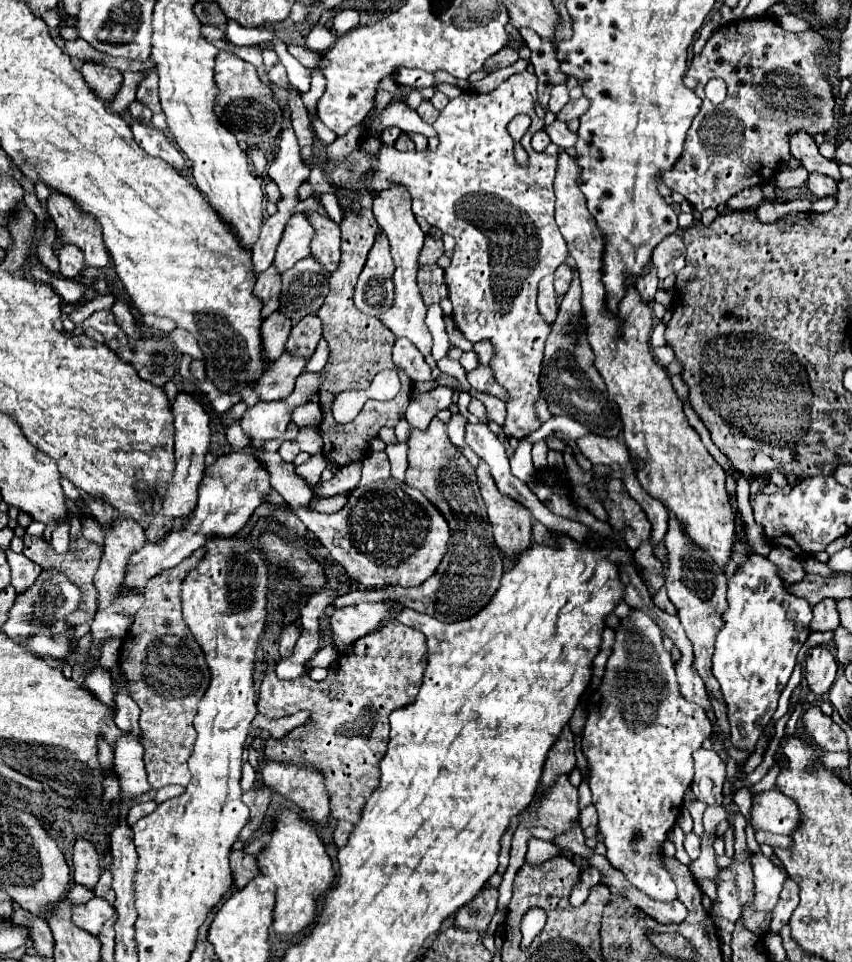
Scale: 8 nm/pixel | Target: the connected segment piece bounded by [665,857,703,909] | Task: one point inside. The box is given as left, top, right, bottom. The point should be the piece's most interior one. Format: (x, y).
(688, 891)

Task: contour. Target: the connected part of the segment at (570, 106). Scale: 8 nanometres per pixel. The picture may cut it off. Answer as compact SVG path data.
M581 97L581 99L577 99L577 101L569 101L569 103L565 105L565 109L561 109L561 113L557 115L557 119L567 123L567 121L571 121L571 119L581 117L587 109L589 109L589 99L587 99L587 97Z

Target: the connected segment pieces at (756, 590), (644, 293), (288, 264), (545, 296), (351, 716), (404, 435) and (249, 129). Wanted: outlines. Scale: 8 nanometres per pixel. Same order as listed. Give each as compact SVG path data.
M751 553L729 579L727 601L729 607L723 615L725 627L715 643L713 675L721 683L731 723L731 737L725 739L725 747L737 763L743 763L777 709L797 653L809 637L813 615L809 603L789 593L785 581L779 577L779 567L759 553Z
M649 265L649 269L645 269L645 275L641 275L637 279L637 289L645 301L651 301L657 291L657 285L659 285L659 277L657 277L653 265Z
M295 213L289 219L289 225L283 231L281 243L275 253L275 265L281 273L291 269L299 259L309 255L313 233L315 229L307 219L307 213Z
M547 275L547 277L541 279L537 305L539 305L539 313L543 315L543 319L545 319L549 325L553 325L553 321L557 319L557 313L559 313L557 293L555 293L555 289L553 289L553 275Z
M389 619L377 631L357 639L353 653L349 657L339 657L329 667L329 675L325 681L313 681L307 673L291 681L281 681L275 675L275 663L269 663L257 699L259 713L263 713L267 719L279 719L283 715L309 709L313 711L313 719L287 733L283 739L269 739L265 745L265 757L269 761L291 765L305 763L305 767L321 771L325 777L325 789L331 799L331 817L355 825L361 819L361 805L365 805L365 801L373 795L373 789L377 787L377 781L381 777L379 763L389 743L389 713L417 699L417 689L421 689L421 677L425 673L425 653L427 645L421 631L401 625L397 619Z
M402 416L398 424L395 426L395 434L398 442L407 442L409 435L411 433L411 426L407 422L406 418Z
M221 51L215 59L215 83L219 87L219 97L215 103L215 111L221 117L223 125L237 137L237 141L255 145L271 145L277 133L281 131L283 113L273 99L273 91L259 79L257 69L237 57L235 53Z

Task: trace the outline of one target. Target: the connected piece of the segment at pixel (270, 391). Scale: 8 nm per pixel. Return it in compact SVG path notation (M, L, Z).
M283 353L277 363L273 363L273 367L269 367L269 371L265 373L265 379L259 379L259 395L265 401L273 401L273 399L283 399L287 397L293 387L295 387L295 379L303 373L305 365L309 363L307 357L293 357L291 353Z

